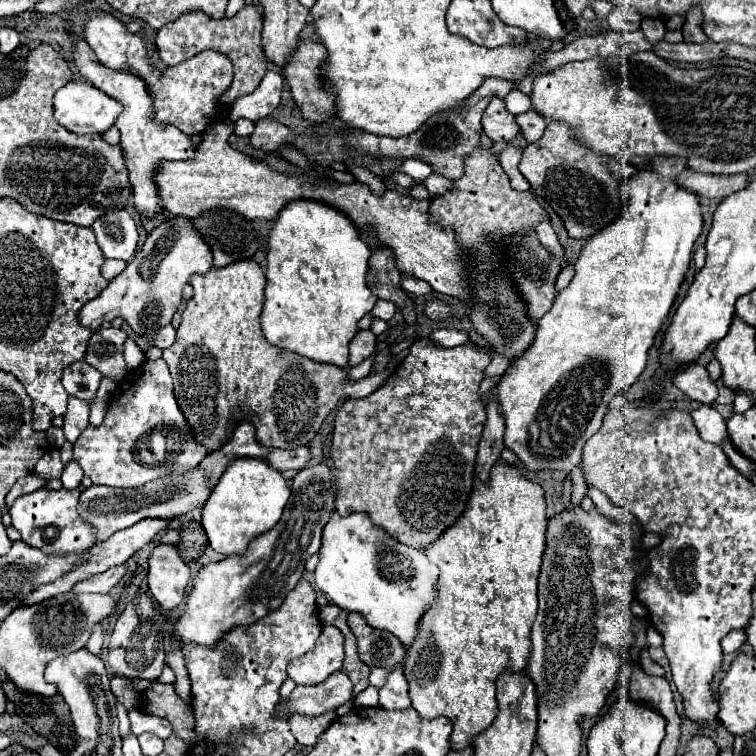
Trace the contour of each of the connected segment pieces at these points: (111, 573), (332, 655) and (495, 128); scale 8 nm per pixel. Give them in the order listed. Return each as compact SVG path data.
M116 565L116 567L110 567L106 569L104 573L98 573L98 575L92 575L80 583L76 583L72 587L72 593L108 593L124 575L126 567L124 565Z
M326 625L322 629L322 635L318 639L318 645L304 653L302 657L296 657L292 659L292 663L288 665L288 677L296 683L296 685L318 685L322 683L324 679L328 679L334 671L338 671L342 667L342 661L344 661L344 635L338 631L338 627L334 625Z
M502 99L490 101L482 117L482 129L494 143L508 143L520 133L514 115L504 107Z

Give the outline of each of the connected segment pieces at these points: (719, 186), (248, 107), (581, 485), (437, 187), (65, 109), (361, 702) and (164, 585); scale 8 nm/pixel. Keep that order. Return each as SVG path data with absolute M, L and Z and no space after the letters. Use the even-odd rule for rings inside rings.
M688 169L678 177L678 183L690 191L696 191L700 197L722 199L746 187L746 175L704 175Z
M266 71L266 75L262 77L258 89L254 93L250 93L248 97L238 99L232 105L230 117L232 119L246 117L246 119L252 119L252 121L258 121L262 117L268 117L276 109L276 105L280 101L282 83L284 83L284 79L282 79L280 73Z
M576 467L572 471L572 481L574 481L574 489L572 489L572 503L574 505L580 505L582 499L586 497L586 483L582 479L582 473L580 473L580 467Z
M432 173L432 175L424 181L424 187L428 189L430 197L438 197L438 195L442 195L442 193L446 193L446 191L450 191L450 189L452 189L452 181Z
M70 81L62 89L58 89L54 95L54 117L56 117L56 121L62 127L66 127L68 131L78 133L78 135L86 135L86 133L102 135L104 131L108 131L114 125L120 111L122 111L122 105L118 105L112 97L104 95L100 89L96 89L88 81Z
M368 687L364 693L360 693L356 699L354 699L354 705L356 707L378 707L378 689L376 687Z
M160 543L148 557L148 589L164 611L176 609L190 581L190 567L182 561L178 547Z

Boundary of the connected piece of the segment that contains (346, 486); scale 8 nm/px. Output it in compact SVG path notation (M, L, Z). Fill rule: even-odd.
M418 339L382 387L364 399L348 399L336 413L332 437L338 483L336 511L340 515L366 511L374 523L410 547L424 547L430 539L436 539L458 517L472 491L476 451L486 421L478 387L488 363L490 355L476 351L470 341L440 349L430 339Z

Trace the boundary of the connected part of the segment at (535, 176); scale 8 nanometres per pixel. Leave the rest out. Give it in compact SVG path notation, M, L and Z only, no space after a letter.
M552 121L536 143L524 147L520 173L532 185L534 195L542 197L556 211L570 237L588 239L622 215L622 207L626 207L622 183L636 173L636 167L616 157L596 155L590 149L580 147L570 137L570 129L566 125Z

